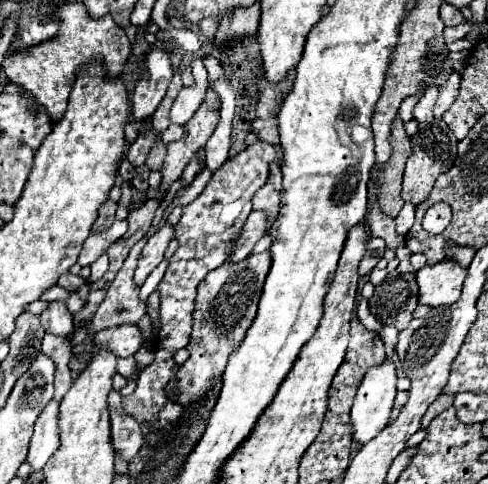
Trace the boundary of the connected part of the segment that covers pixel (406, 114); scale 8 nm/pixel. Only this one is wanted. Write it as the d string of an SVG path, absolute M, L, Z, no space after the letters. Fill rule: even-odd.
M417 93L417 95L413 95L413 97L407 97L407 99L403 101L403 105L401 105L401 109L399 109L399 117L401 117L405 123L413 119L413 107L415 107L415 103L419 101L419 97L421 97L421 93Z

